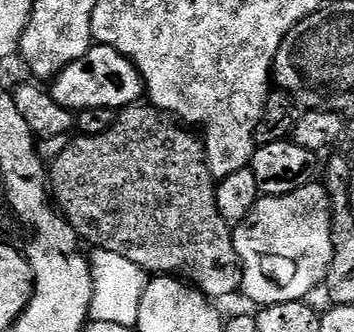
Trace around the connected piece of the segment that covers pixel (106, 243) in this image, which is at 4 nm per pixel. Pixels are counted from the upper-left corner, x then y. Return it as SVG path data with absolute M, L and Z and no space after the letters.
M150 105L122 108L109 130L97 136L80 134L78 137L72 138L65 153L49 163L49 190L53 196L53 202L56 208L62 211L63 216L67 218L67 222L78 233L84 244L92 243L90 246L100 251L121 253L121 257L129 257L129 261L133 261L133 265L142 267L148 273L173 275L184 281L189 281L191 286L203 292L212 301L220 301L219 299L225 298L226 295L231 295L234 291L238 292L241 287L239 258L235 252L233 231L225 221L225 217L221 217L221 213L217 209L216 186L217 180L212 177L207 164L207 150L203 147L202 138L172 116L158 111L156 107Z

